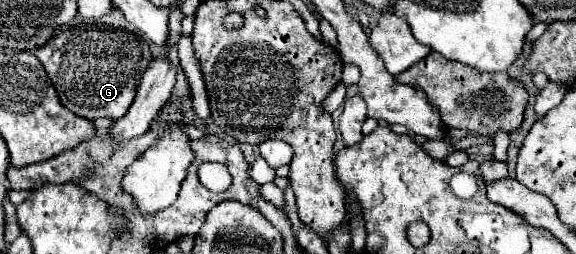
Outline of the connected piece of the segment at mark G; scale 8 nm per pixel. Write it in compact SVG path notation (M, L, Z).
M79 23L73 25L73 31L63 29L53 35L47 47L35 51L35 57L45 67L61 103L69 111L91 121L97 117L109 117L115 121L131 107L139 79L151 61L151 51L147 41L139 41L133 33L127 33L119 27L103 23Z

